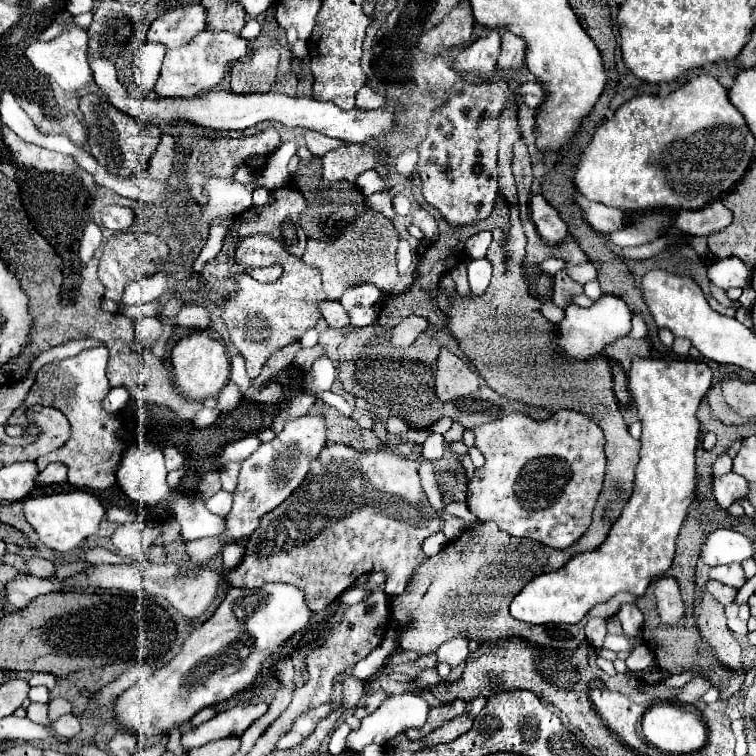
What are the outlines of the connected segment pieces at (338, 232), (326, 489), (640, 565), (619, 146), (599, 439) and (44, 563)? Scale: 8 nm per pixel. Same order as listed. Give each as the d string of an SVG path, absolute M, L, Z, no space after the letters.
M333 186L331 190L317 194L317 202L309 204L307 210L301 214L301 226L305 228L305 234L309 238L307 250L303 254L303 262L321 272L323 292L327 300L339 300L349 286L357 286L363 282L377 286L381 292L391 292L393 286L399 282L397 258L395 258L395 250L399 242L397 230L391 220L365 206L365 196L357 190L357 186L341 186L337 190Z
M325 446L317 460L313 460L309 476L301 488L277 506L265 520L261 520L257 532L249 536L245 544L245 560L235 572L227 574L227 582L239 588L261 588L267 582L285 582L305 590L309 608L313 612L325 610L341 592L357 582L359 576L375 570L387 572L385 592L397 596L405 590L415 568L423 562L421 542L441 530L439 514L431 508L427 494L419 480L419 462L401 458L393 452L359 452L349 446Z
M633 356L633 364L629 370L629 392L633 402L639 410L639 420L643 424L641 434L641 460L635 470L635 486L629 502L625 504L621 516L611 526L605 542L595 548L573 556L563 568L539 574L533 578L511 602L511 614L517 620L529 624L549 624L549 622L563 622L563 624L577 624L583 616L599 602L607 602L617 592L633 592L635 596L643 596L647 586L661 578L669 570L669 564L675 556L675 542L679 536L679 528L687 518L689 506L695 500L697 480L695 480L695 450L699 444L701 424L697 420L697 408L701 398L711 388L711 370L705 362L695 360L661 360L661 358L641 358Z
M697 76L665 98L635 96L611 120L605 120L585 148L577 170L577 190L595 202L625 212L637 210L699 210L731 192L753 160L755 138L741 112L729 102L727 90L713 76Z
M557 410L549 420L543 420L543 422L537 422L525 414L509 414L501 420L495 420L495 422L489 422L489 424L483 424L479 428L473 428L475 432L475 446L481 450L481 454L485 456L485 466L477 468L473 472L473 476L468 482L468 507L471 512L483 522L494 522L497 526L513 536L525 536L525 538L535 538L537 542L543 542L551 548L565 548L569 544L573 544L577 538L583 536L583 532L589 528L591 524L591 514L593 514L593 508L595 508L595 502L597 502L597 496L601 492L601 484L603 484L603 474L605 474L605 454L603 454L603 446L605 446L605 436L601 432L601 428L589 420L587 416L579 414L579 412L573 412L573 410Z
M33 558L27 562L27 568L33 576L41 576L41 578L55 578L55 566L49 560L43 558Z

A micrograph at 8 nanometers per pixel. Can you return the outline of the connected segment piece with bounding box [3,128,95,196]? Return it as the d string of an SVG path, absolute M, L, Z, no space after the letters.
M3 128L3 142L13 152L13 158L17 164L27 166L27 168L35 168L41 172L59 172L65 176L77 176L77 178L81 178L81 182L85 184L89 194L95 196L93 176L87 174L75 162L73 156L65 156L65 154L57 154L57 152L51 152L45 148L37 148L35 144L29 144L29 142L21 140L19 136L15 136L9 128Z

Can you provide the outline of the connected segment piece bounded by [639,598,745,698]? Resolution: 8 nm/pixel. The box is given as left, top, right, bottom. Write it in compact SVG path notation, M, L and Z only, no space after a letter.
M645 598L639 600L639 606L641 606L643 612L647 614L647 616L645 616L645 626L643 626L643 640L645 640L645 644L649 644L649 646L653 648L659 668L663 668L663 670L667 670L667 672L671 672L671 674L681 674L681 672L685 672L685 670L691 670L695 676L705 674L705 676L711 678L711 684L721 690L721 698L729 698L729 696L733 696L735 692L739 692L739 688L741 688L741 684L743 684L743 680L745 680L745 674L743 674L743 672L733 672L733 670L721 666L721 664L715 660L715 656L713 656L711 648L707 646L707 642L705 642L705 640L699 640L697 628L691 626L691 628L687 630L687 628L681 626L681 624L679 624L679 626L663 624L663 622L659 620L655 608L649 606L649 604L645 606Z

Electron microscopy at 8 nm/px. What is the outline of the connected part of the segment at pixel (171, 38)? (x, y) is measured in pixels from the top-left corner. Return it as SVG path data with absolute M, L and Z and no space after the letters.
M189 4L157 16L147 32L147 38L163 44L165 48L179 48L189 44L201 30L205 30L205 8L201 8L201 4Z

